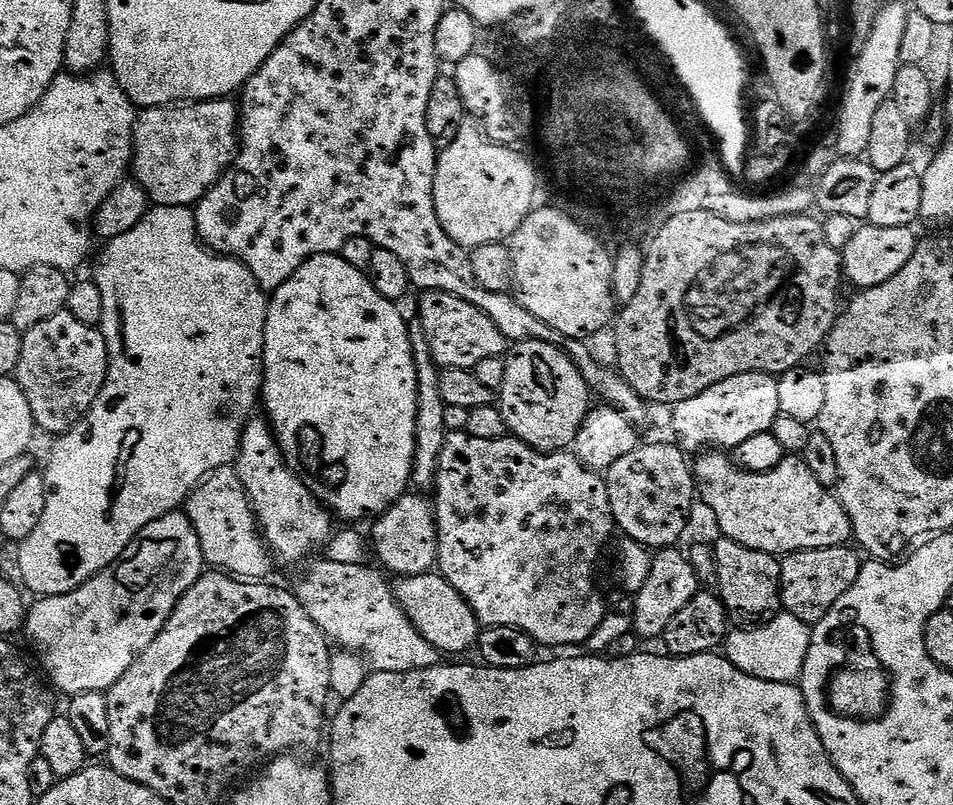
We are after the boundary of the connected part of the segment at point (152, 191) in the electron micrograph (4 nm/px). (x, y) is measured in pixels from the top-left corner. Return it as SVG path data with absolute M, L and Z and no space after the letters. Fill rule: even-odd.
M228 98L206 100L183 110L172 106L145 108L137 115L136 129L132 132L134 180L144 189L153 205L171 210L184 208L187 204L195 205L215 184L219 184L220 177L232 167L237 156L232 152L232 120L228 120L228 116L232 116L232 112L228 112L231 101Z

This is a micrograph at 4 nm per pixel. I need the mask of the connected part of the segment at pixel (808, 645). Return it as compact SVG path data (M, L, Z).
M785 611L761 624L764 624L761 628L752 628L749 632L729 631L728 639L722 645L723 655L735 668L759 680L774 684L799 681L799 676L804 672L804 663L808 660L808 651L812 648L812 632L808 629L811 627Z

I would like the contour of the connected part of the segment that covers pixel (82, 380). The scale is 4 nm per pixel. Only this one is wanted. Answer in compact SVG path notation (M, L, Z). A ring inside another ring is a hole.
M65 310L23 333L14 376L30 402L37 429L55 440L70 436L82 422L86 430L87 414L102 394L107 370L107 344L101 329L82 324Z

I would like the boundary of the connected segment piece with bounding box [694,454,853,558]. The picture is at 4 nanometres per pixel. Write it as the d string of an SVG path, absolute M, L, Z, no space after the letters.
M701 455L699 457L701 460L697 464L695 462L695 479L699 481L699 495L702 497L703 503L709 505L711 511L720 512L717 520L724 520L724 526L720 530L727 539L759 552L768 552L777 558L788 556L791 552L805 552L815 548L838 548L847 545L853 539L852 523L846 510L829 489L824 488L821 482L813 479L810 469L807 468L805 472L783 472L782 470L782 476L784 476L782 480L790 482L788 496L782 498L782 504L778 504L776 510L774 508L758 510L758 508L746 508L748 504L752 506L758 502L746 502L745 493L742 492L741 473L736 470L735 466L730 461L724 460L720 464L720 472L712 472L712 460L708 456L711 455Z

